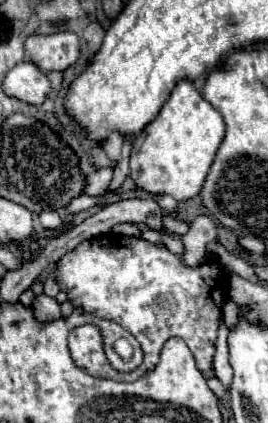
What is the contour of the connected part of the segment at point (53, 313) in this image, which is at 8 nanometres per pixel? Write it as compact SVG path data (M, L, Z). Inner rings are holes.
M39 294L33 302L33 308L37 312L37 320L53 320L61 314L61 304L57 298L51 298L47 294Z

